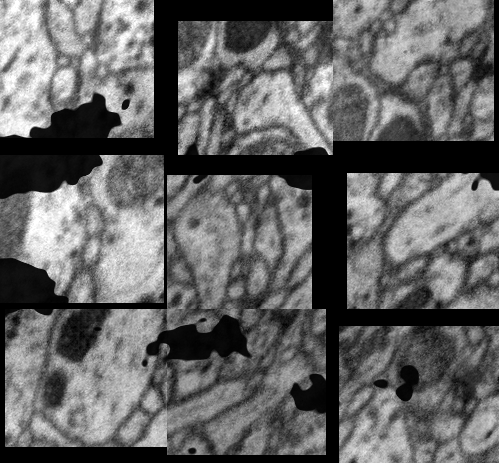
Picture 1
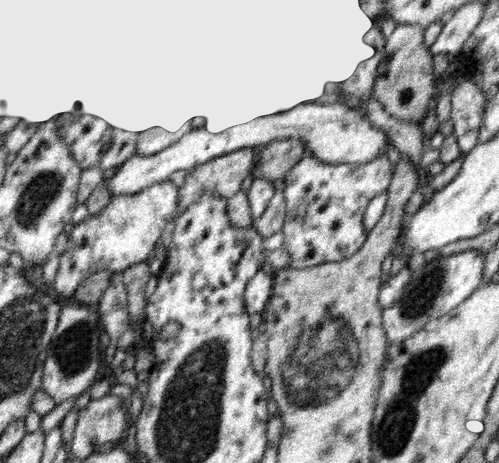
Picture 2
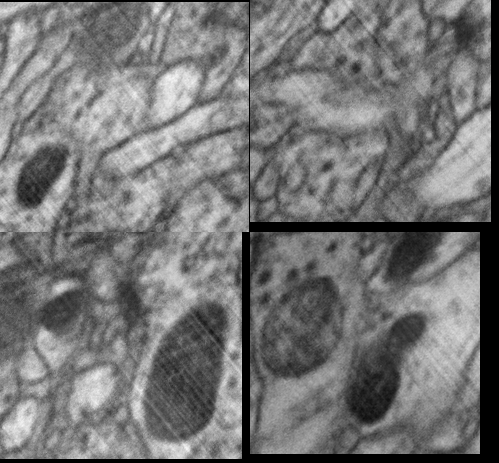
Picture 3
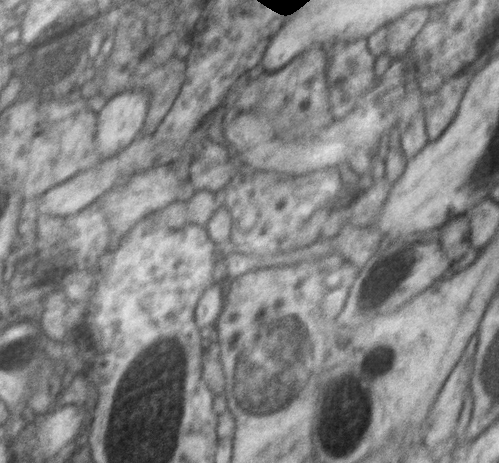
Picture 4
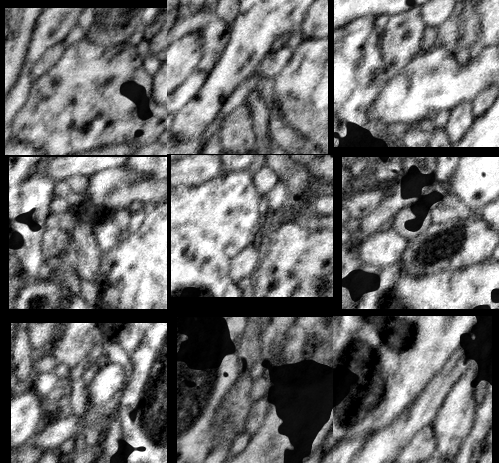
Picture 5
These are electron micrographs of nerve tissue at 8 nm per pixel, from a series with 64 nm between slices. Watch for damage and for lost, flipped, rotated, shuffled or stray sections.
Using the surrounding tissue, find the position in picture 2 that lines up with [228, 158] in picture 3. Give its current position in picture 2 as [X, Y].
[225, 183]

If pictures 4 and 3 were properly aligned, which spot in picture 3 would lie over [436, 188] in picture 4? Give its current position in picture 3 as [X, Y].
[484, 156]

